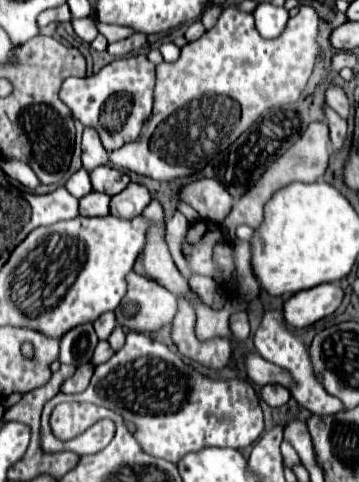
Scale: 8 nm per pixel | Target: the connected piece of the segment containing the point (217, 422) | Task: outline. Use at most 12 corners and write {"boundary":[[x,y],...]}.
{"boundary":[[144,333],[94,369],[84,401],[138,427],[148,455],[178,463],[204,447],[244,449],[264,431],[254,387],[198,373]]}

